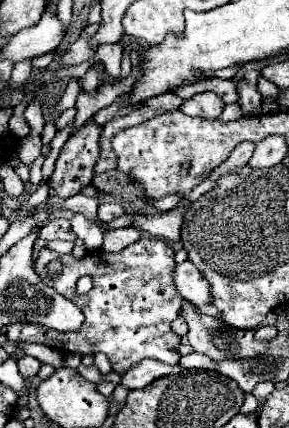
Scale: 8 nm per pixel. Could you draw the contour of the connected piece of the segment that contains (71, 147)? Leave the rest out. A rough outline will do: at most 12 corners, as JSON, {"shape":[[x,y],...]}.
{"shape":[[89,117],[69,137],[49,179],[49,199],[91,185],[103,127]]}

